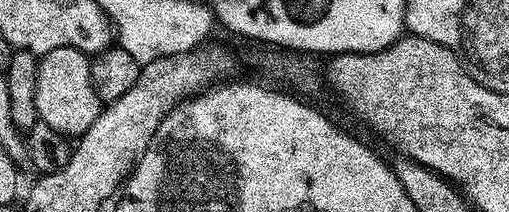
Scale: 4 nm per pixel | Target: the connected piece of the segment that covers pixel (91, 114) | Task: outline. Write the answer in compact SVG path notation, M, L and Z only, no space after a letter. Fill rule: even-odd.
M52 48L52 52L41 55L36 76L36 112L39 122L48 124L48 128L74 140L92 128L103 105L90 79L90 58L87 55L76 48Z

